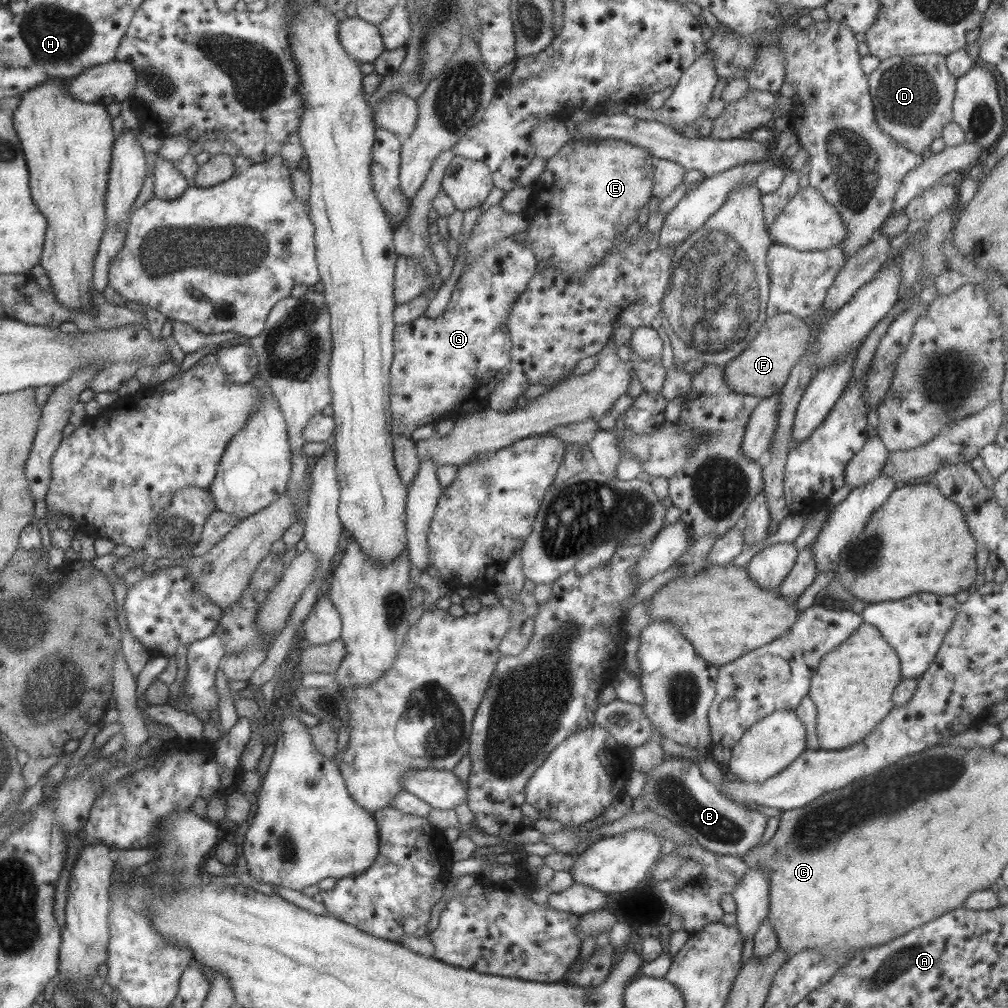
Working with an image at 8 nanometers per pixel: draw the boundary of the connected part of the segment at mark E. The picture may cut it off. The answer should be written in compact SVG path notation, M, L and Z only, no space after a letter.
M613 138L595 139L589 140L588 143L585 139L571 139L568 143L563 144L553 156L545 159L545 167L538 176L538 179L543 186L549 186L549 188L533 188L533 192L531 192L531 200L539 203L529 203L522 210L522 213L526 214L526 218L528 218L527 228L525 230L525 240L522 242L528 246L528 249L532 252L534 258L541 260L546 268L556 268L556 270L559 270L563 275L567 275L567 277L575 277L575 275L581 277L581 275L583 275L584 272L587 272L592 266L605 260L605 257L610 253L611 246L613 246L615 236L621 234L621 232L626 230L629 224L635 222L639 210L641 210L641 208L643 208L643 206L645 206L652 198L654 161L655 158L652 157L651 152L623 140Z

